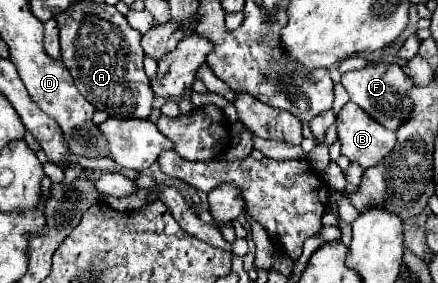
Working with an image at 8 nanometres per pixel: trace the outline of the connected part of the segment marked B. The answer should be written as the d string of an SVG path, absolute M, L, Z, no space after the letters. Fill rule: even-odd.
M347 103L339 111L337 133L341 141L341 155L357 163L363 171L381 163L397 141L393 131L379 125L355 103Z

